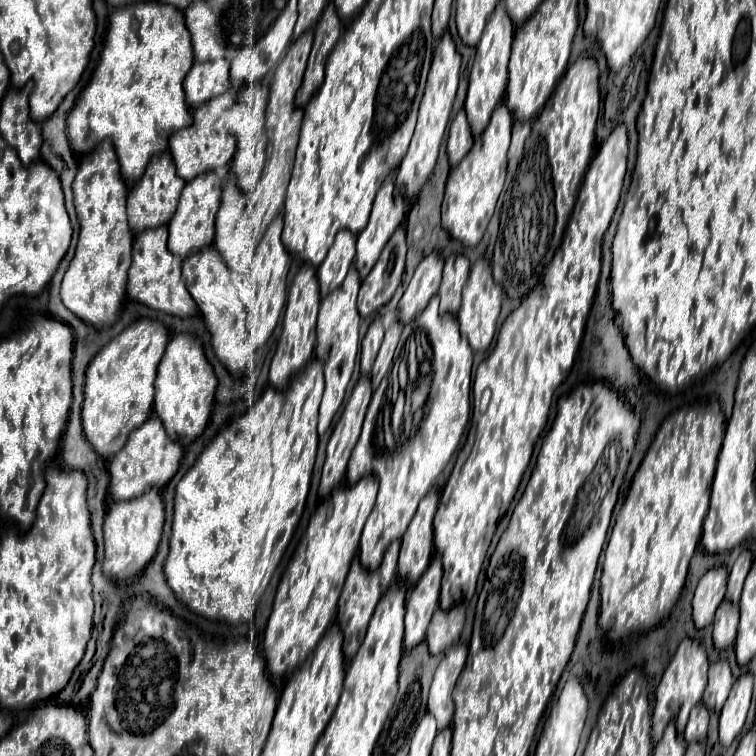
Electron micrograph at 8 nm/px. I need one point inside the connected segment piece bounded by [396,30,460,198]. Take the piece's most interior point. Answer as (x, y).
(416, 167)

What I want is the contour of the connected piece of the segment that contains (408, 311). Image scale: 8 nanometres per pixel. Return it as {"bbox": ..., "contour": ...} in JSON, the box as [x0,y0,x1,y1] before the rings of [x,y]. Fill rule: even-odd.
{"bbox":[398,250,444,324],"contour":[[[440,250],[430,252],[418,264],[418,268],[416,268],[400,304],[398,304],[398,318],[404,324],[414,320],[414,316],[420,314],[426,308],[428,300],[438,292],[442,266],[444,266],[444,262],[440,256]]]}

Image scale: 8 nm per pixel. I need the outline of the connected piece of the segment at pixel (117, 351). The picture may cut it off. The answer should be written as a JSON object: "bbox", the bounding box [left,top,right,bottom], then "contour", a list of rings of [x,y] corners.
{"bbox":[82,318,170,458],"contour":[[[138,318],[112,338],[88,364],[84,382],[82,426],[86,440],[104,458],[112,458],[128,436],[152,414],[156,366],[162,360],[170,332],[164,324],[150,318]]]}

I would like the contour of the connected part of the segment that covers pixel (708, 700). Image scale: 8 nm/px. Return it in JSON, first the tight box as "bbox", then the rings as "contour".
{"bbox":[704,660,734,712],"contour":[[[718,660],[714,664],[710,664],[710,670],[708,670],[708,686],[706,686],[706,692],[704,692],[704,704],[710,708],[710,710],[716,710],[720,712],[728,694],[730,694],[730,688],[734,683],[734,677],[730,672],[730,666],[728,666],[728,660]]]}

